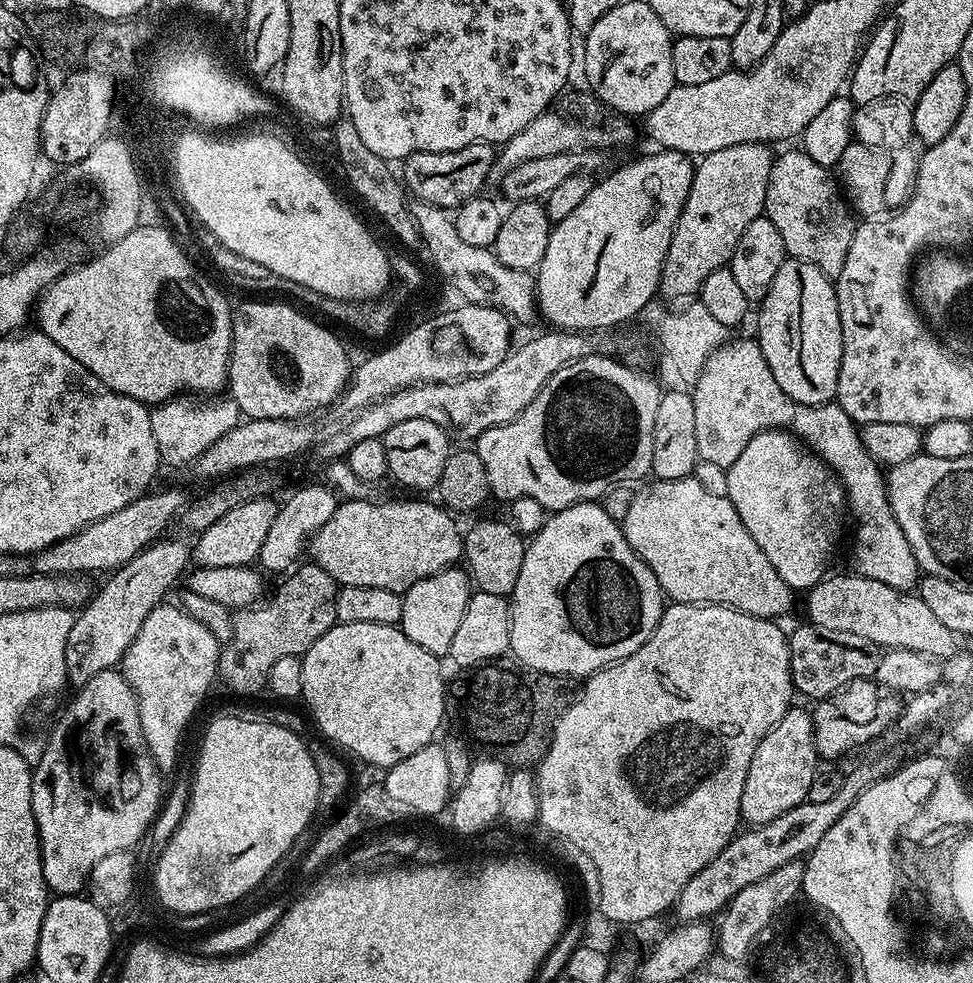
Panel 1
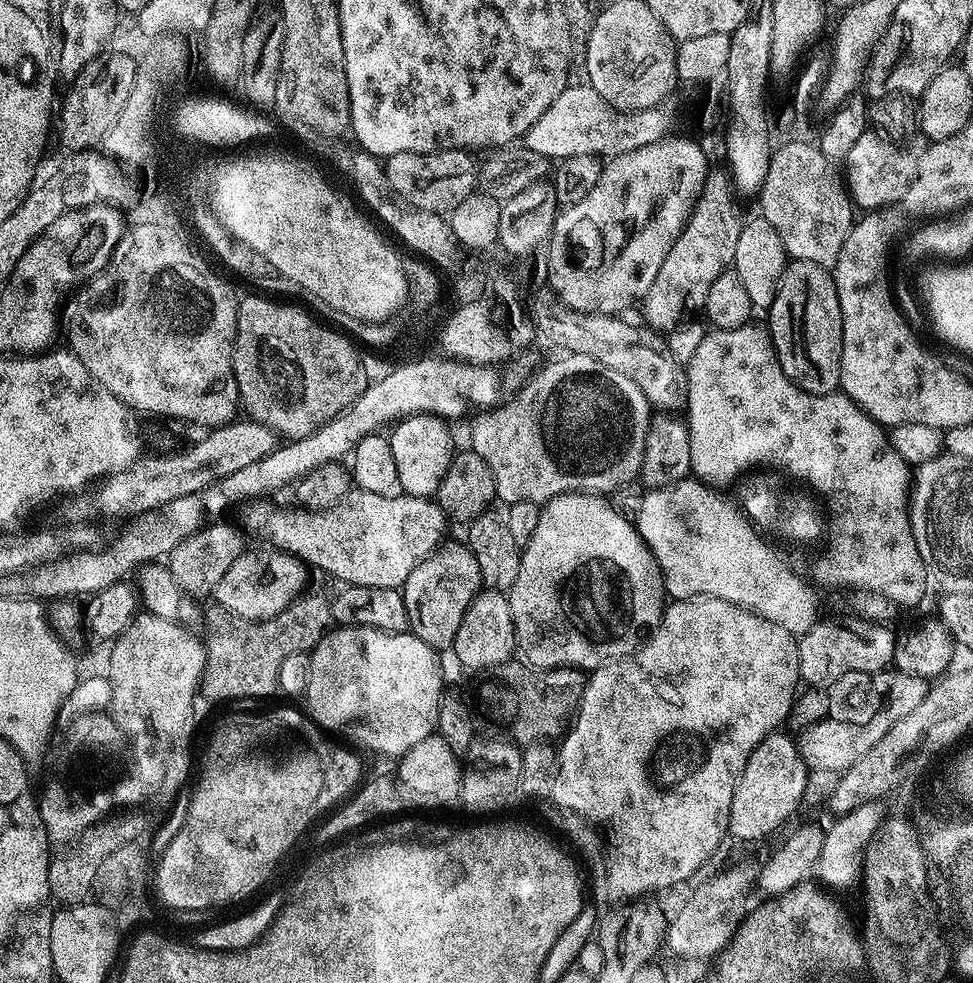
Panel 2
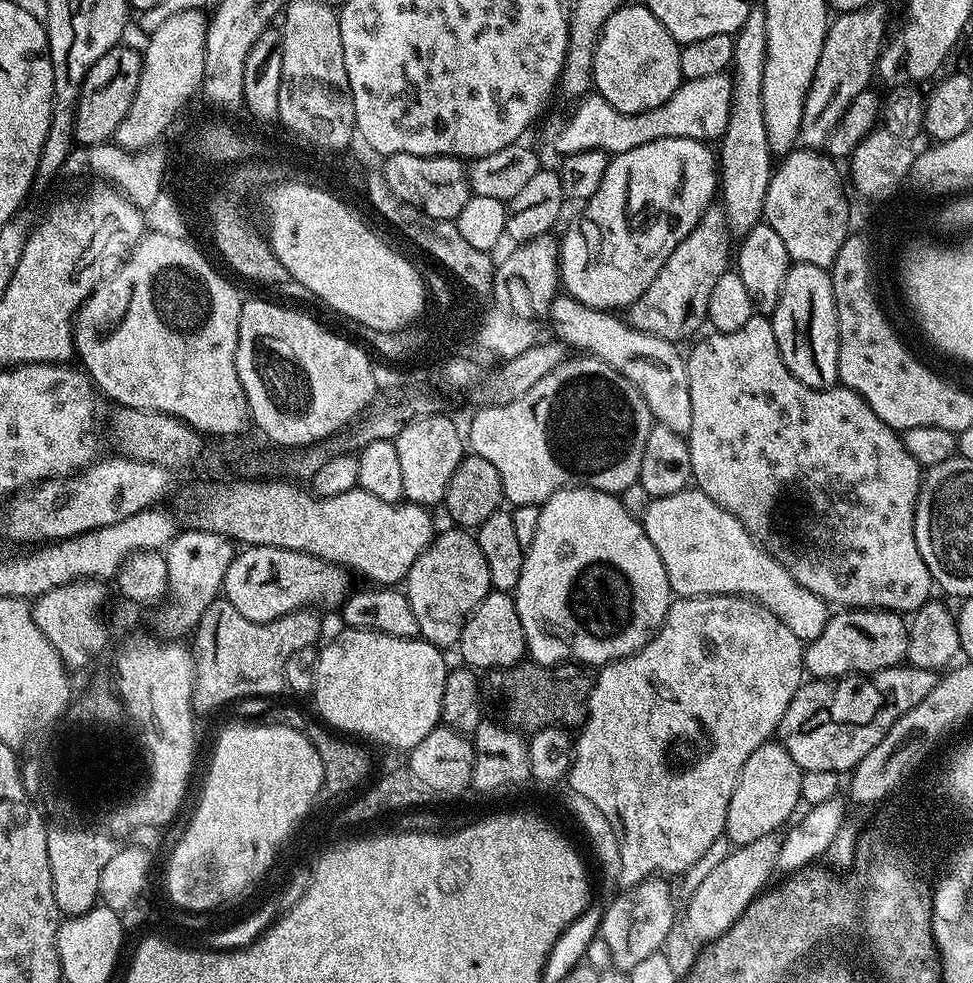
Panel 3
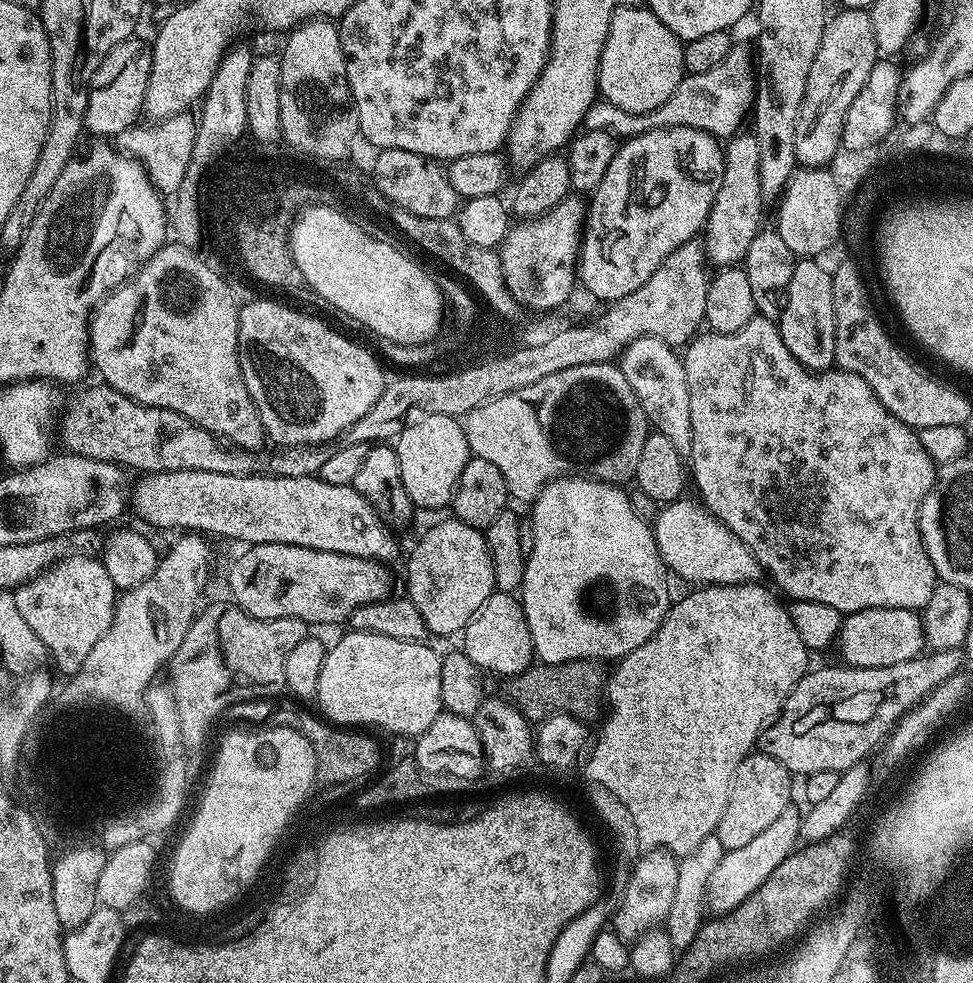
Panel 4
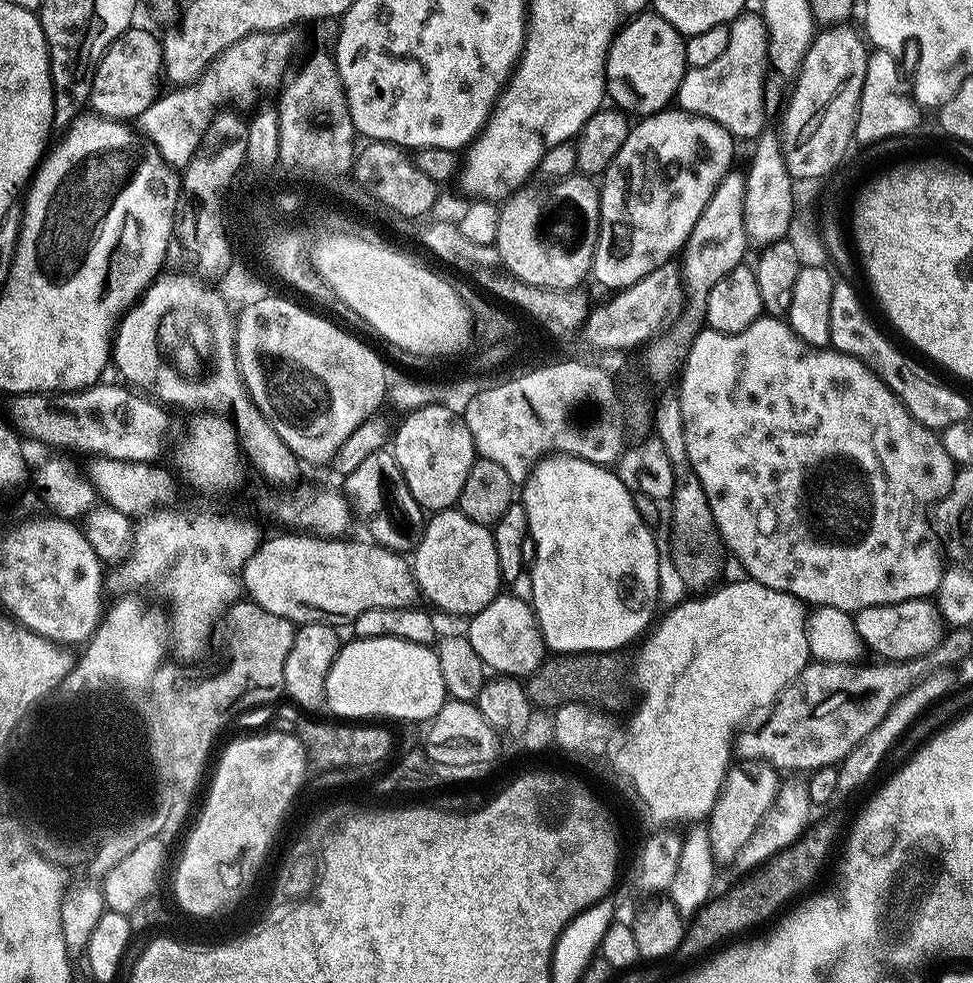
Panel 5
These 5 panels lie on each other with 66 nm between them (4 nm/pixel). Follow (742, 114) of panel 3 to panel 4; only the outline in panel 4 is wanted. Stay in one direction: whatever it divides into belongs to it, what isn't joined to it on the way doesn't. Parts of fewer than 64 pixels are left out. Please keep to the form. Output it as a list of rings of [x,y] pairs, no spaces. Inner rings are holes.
[[[741,131],[723,145],[722,182],[708,215],[708,223],[702,229],[702,242],[710,242],[710,255],[707,258],[712,266],[739,265],[746,250],[750,250],[750,242],[754,242],[754,238],[762,230],[760,214],[766,204],[761,198],[758,178],[758,138],[747,131]]]

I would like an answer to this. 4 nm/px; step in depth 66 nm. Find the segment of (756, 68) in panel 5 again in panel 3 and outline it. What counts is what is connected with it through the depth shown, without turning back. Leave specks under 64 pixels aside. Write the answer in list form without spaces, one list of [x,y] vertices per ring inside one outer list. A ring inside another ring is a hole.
[[[723,71],[710,74],[710,78],[684,80],[665,104],[638,114],[622,114],[614,110],[614,106],[599,94],[584,94],[577,100],[580,101],[576,109],[552,132],[552,148],[564,156],[595,148],[615,154],[666,136],[716,142],[728,125],[728,112],[732,108],[732,77]]]

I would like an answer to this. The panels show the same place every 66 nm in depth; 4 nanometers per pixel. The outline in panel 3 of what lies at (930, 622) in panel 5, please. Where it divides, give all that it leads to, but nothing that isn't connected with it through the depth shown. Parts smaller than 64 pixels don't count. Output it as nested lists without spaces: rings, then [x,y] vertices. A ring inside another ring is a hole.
[[[840,610],[829,615],[822,634],[807,641],[804,650],[804,666],[809,677],[830,680],[853,674],[871,674],[883,668],[895,668],[908,654],[908,629],[905,617],[899,612],[887,610]]]

